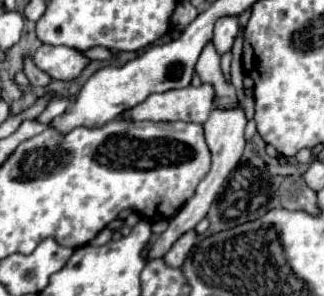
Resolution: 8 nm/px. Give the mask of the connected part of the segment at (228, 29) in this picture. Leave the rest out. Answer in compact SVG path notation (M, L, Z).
M221 17L213 29L213 43L217 51L223 55L231 49L233 41L237 37L237 19L235 17Z

